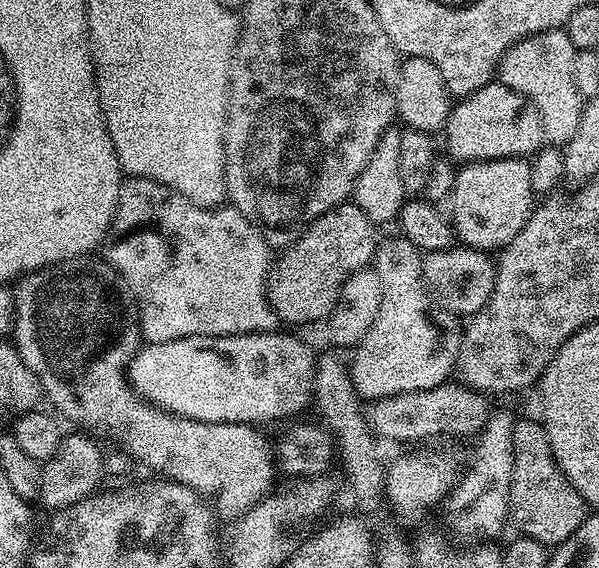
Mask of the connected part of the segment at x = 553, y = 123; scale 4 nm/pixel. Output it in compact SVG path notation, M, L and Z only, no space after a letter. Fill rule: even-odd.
M552 28L528 36L507 50L501 59L499 80L523 98L529 99L542 116L544 139L553 146L564 146L579 130L583 98L575 86L575 58L578 49L571 42L568 31Z

